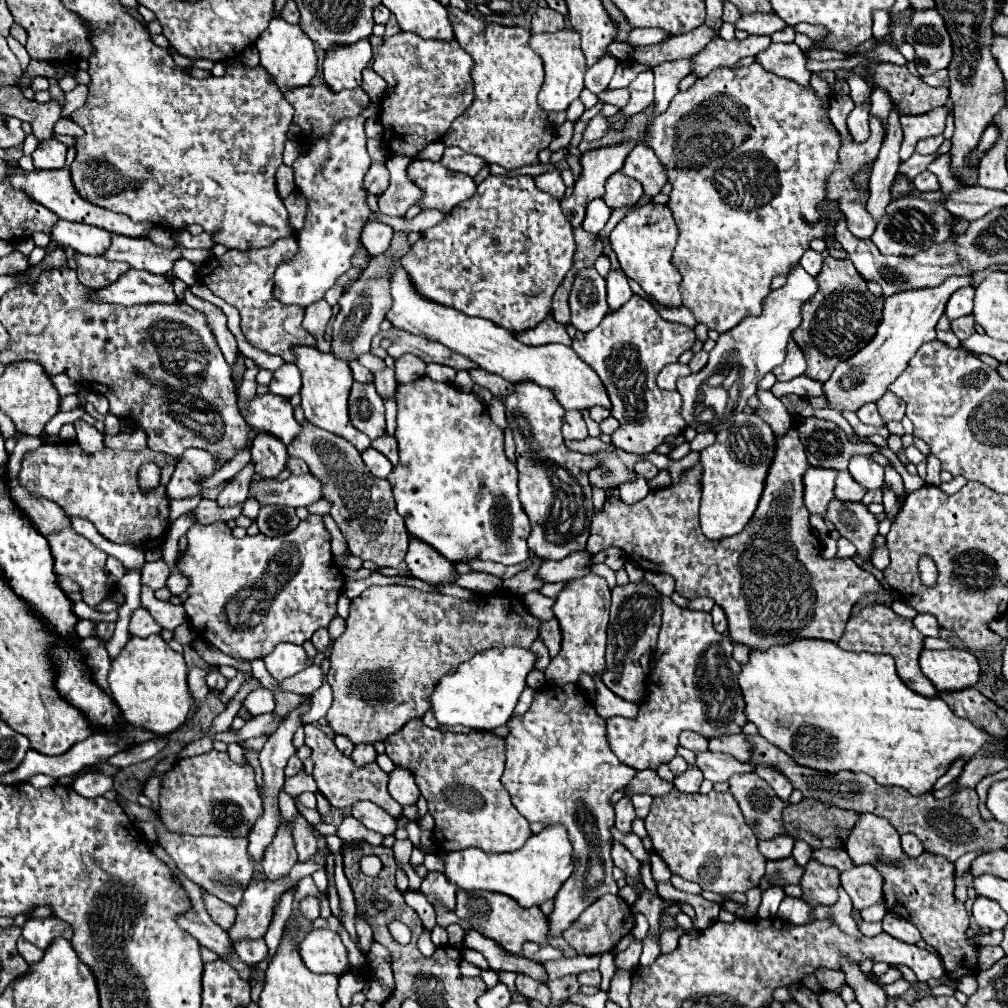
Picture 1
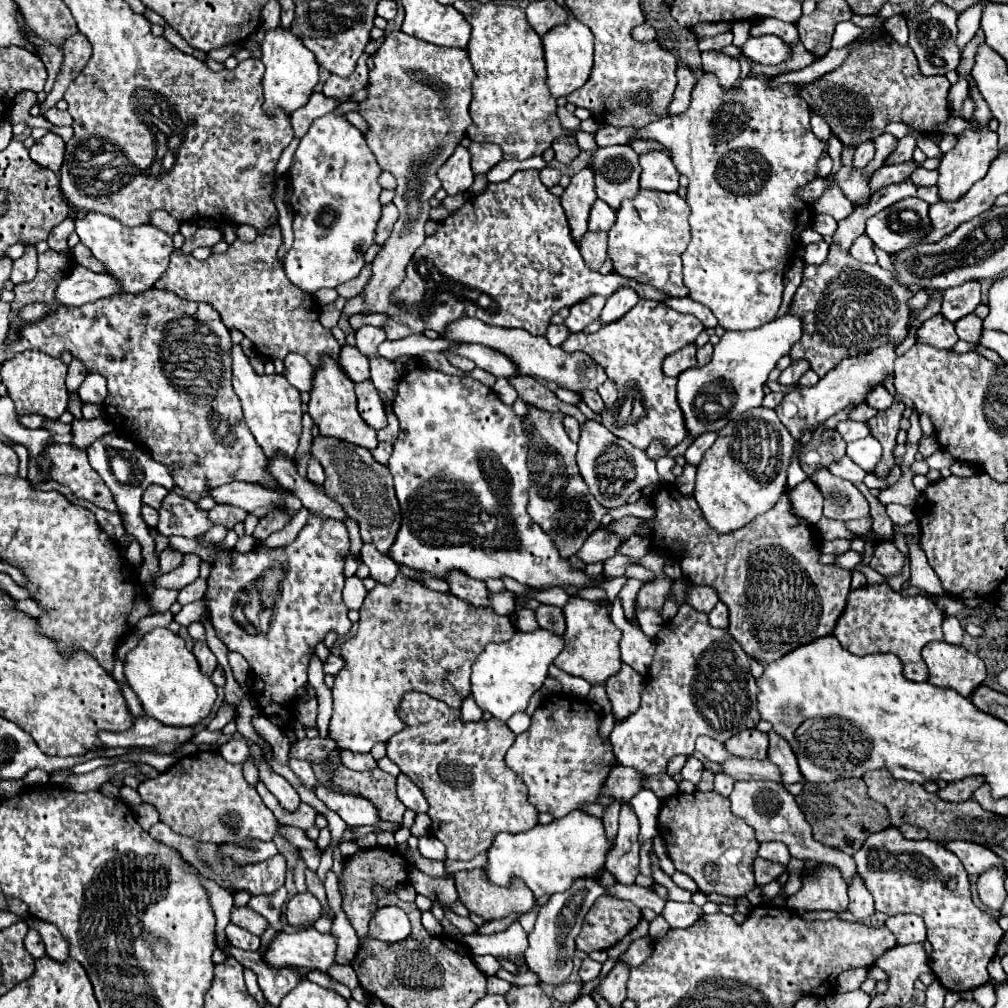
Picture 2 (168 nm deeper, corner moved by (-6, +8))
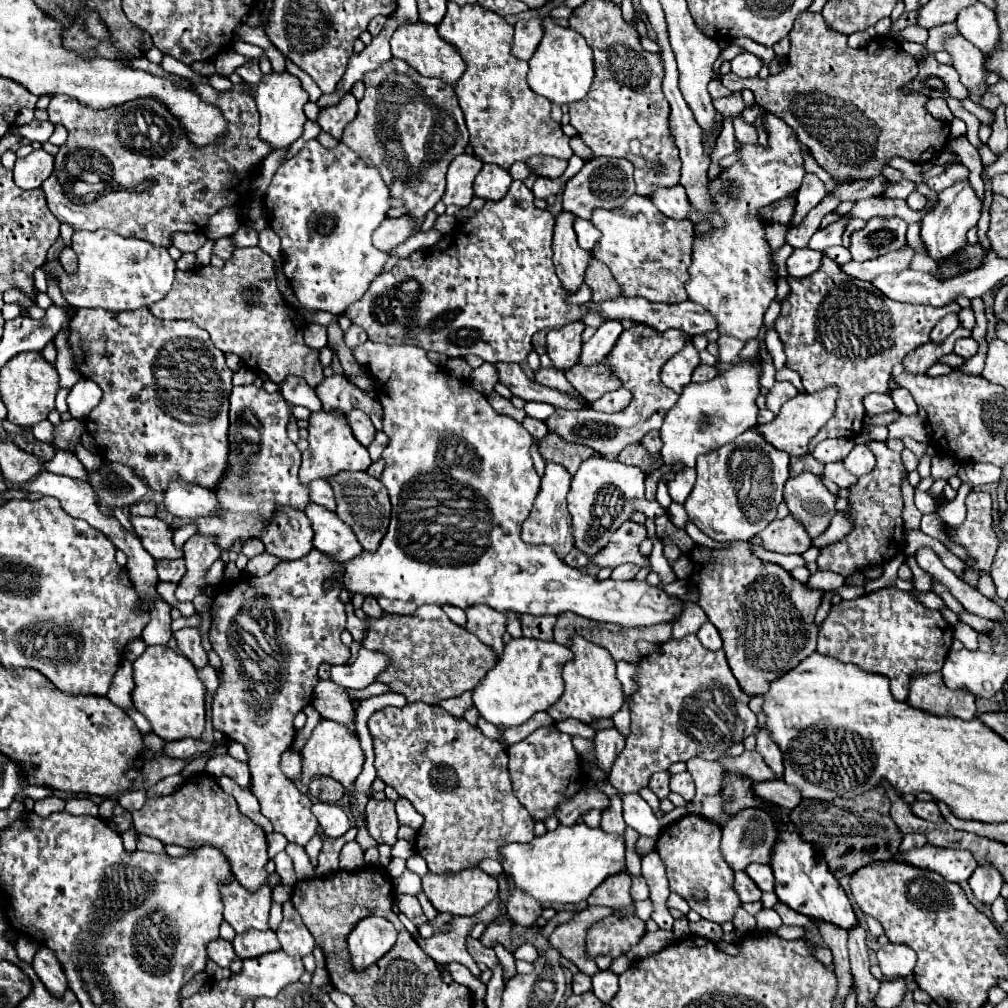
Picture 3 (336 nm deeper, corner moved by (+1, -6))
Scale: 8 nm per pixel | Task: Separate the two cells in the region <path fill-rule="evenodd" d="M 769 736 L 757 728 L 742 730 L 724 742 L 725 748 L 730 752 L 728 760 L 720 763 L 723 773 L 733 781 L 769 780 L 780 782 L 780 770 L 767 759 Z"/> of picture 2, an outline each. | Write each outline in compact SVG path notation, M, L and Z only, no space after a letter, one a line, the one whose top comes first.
M757 728L742 730L724 742L725 748L732 756L740 758L767 759L769 736Z
M730 755L720 763L723 773L733 781L769 780L780 782L780 770L768 759L740 758Z

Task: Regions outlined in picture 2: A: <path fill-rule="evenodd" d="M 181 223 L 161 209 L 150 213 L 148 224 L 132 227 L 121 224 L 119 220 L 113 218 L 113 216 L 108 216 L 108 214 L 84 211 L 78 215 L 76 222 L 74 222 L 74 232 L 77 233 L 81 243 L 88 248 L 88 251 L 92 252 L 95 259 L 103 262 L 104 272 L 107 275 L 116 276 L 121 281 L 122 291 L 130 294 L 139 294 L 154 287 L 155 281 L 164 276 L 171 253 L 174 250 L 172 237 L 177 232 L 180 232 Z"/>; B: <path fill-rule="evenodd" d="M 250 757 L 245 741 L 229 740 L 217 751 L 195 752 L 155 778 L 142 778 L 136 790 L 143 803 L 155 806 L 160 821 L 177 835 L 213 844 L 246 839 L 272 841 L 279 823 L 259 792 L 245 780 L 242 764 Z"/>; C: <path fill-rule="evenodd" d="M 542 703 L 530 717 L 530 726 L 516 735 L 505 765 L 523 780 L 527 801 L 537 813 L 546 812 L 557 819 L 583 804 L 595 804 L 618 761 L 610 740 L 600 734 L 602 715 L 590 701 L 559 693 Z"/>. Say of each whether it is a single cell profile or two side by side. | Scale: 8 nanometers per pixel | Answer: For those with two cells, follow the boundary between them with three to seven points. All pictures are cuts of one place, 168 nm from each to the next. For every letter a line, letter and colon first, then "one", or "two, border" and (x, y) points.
A: two, border (148, 222), (150, 225), (159, 227), (171, 237)
B: two, border (217, 751), (228, 761), (241, 764)
C: one

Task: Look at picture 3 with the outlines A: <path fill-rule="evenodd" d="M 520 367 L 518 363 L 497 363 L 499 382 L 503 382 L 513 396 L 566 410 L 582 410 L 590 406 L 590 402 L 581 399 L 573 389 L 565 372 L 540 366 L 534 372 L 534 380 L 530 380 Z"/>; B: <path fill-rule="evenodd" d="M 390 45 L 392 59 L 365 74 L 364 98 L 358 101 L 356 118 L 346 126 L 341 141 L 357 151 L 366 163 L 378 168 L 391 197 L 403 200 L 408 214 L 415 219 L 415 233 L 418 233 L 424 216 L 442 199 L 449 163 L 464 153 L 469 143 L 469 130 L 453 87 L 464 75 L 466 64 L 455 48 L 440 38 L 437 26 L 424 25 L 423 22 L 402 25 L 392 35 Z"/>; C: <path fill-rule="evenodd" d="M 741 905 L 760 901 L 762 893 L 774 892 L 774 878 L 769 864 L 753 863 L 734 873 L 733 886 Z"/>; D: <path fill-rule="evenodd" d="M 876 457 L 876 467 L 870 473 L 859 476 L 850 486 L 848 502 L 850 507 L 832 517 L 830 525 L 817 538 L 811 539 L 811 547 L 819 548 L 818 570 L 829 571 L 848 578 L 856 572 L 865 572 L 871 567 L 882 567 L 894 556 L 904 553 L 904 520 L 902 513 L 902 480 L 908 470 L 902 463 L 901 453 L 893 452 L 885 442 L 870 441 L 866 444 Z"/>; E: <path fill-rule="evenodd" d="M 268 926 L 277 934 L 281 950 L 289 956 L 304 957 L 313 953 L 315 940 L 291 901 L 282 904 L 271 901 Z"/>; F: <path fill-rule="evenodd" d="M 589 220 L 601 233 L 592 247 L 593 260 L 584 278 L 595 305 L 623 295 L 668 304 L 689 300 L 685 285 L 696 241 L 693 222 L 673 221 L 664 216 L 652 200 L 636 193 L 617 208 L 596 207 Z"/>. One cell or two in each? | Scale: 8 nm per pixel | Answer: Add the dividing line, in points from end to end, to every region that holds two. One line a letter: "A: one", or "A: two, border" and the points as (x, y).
A: two, border (534, 379), (542, 385), (566, 390), (578, 397)
B: two, border (393, 57), (403, 59), (422, 75), (437, 77), (452, 86)
C: two, border (742, 871), (752, 881), (763, 892)
D: two, border (844, 512), (852, 523), (849, 532), (819, 548)
E: two, border (281, 904), (282, 919), (276, 932)
F: two, border (593, 258), (601, 261), (608, 268), (623, 294)

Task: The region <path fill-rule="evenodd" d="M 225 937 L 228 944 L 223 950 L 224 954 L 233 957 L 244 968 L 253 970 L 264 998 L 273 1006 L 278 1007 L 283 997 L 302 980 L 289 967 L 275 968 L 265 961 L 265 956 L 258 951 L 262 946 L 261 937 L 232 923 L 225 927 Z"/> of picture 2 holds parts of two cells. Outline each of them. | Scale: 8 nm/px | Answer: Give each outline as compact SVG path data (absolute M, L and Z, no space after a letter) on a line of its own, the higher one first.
M232 923L225 927L225 937L228 943L242 950L258 951L262 946L261 937Z
M230 943L226 944L223 951L226 956L233 957L244 968L253 970L264 998L273 1006L278 1007L283 997L299 983L299 980L302 980L302 977L292 972L289 967L272 967L259 951L242 950Z

